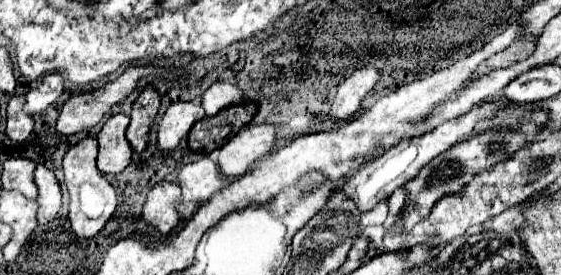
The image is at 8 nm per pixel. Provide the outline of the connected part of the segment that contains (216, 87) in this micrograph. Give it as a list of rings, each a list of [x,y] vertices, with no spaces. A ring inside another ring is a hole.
[[[222,81],[222,83],[210,85],[204,91],[200,103],[202,103],[206,115],[216,115],[220,109],[224,109],[224,107],[228,107],[232,103],[242,103],[244,99],[246,99],[246,95],[242,93],[242,89]]]

